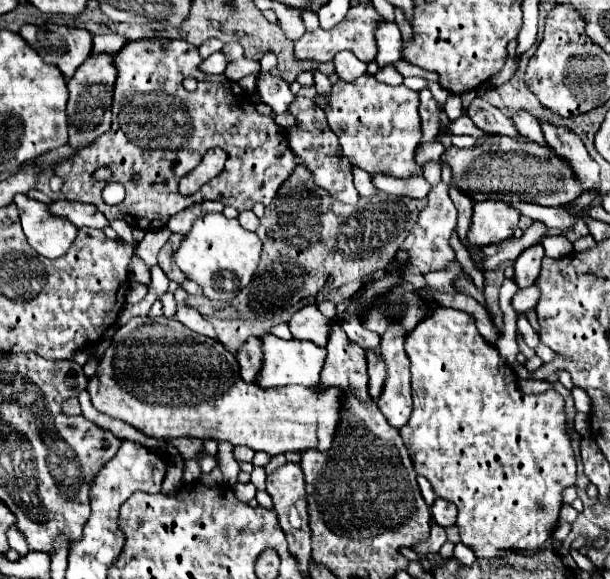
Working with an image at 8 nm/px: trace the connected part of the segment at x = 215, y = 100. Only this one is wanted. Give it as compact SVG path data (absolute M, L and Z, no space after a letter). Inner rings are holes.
M143 38L127 42L115 54L117 80L113 88L113 130L109 132L109 142L93 142L79 150L79 154L55 164L55 174L65 182L61 190L63 196L67 200L95 204L107 220L121 218L131 228L141 230L159 230L167 226L173 214L203 200L219 200L239 208L239 212L251 210L255 202L267 206L297 166L295 154L291 154L287 142L279 138L281 128L273 118L259 116L251 96L241 90L237 82L227 76L207 76L197 70L199 64L197 46L185 40ZM187 76L199 82L197 90L189 92L183 88ZM175 142L177 146L169 146ZM217 146L227 152L227 166L235 162L235 172L227 176L225 170L203 184L199 192L183 196L177 190L179 180L197 168L209 148ZM99 166L117 170L115 180L119 180L127 192L121 204L105 204L101 198L103 184L89 178ZM133 174L139 174L139 182L131 182Z

